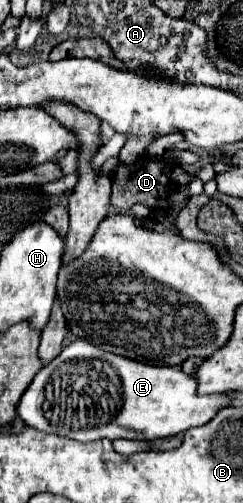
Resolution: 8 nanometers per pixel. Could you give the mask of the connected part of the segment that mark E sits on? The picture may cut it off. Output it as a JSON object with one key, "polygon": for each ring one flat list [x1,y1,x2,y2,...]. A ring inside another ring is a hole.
{"polygon":[[76,339,48,363,48,373,42,373,42,377,34,377,30,387,20,397,16,413,26,425,34,429,40,429,44,433,56,433,76,441,96,441,102,437,112,441,114,439,148,441,148,439,172,437,184,433,190,427,200,427,208,423,224,405,226,399,222,395,204,395,204,397,196,395,196,379,192,379,184,371,178,371,174,367,146,365,134,359,102,351,88,341],[44,401,50,403,46,415,44,415]]}

